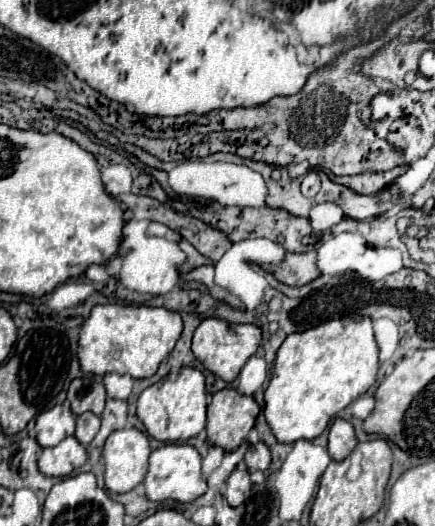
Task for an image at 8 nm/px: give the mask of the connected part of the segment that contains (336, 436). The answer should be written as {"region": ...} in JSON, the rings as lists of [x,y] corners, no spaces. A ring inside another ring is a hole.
{"region":[[[334,420],[328,434],[328,452],[332,460],[344,460],[350,456],[354,446],[358,444],[354,436],[354,428],[348,420]]]}

